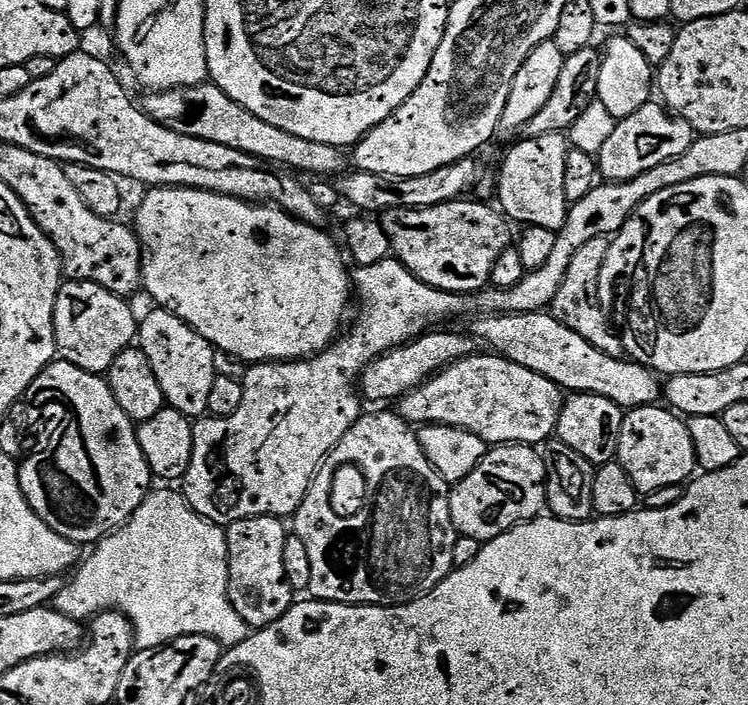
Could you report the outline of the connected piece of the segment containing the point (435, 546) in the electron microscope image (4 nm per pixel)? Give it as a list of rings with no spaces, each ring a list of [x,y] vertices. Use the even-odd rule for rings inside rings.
[[[372,410],[369,414],[361,414],[358,422],[354,422],[354,426],[350,426],[350,430],[346,430],[346,434],[342,438],[342,442],[338,442],[338,446],[334,446],[334,450],[324,459],[324,465],[318,469],[315,478],[312,479],[310,490],[306,494],[306,498],[302,502],[302,506],[298,506],[294,517],[294,535],[302,542],[302,546],[306,546],[306,554],[310,554],[310,582],[307,591],[310,593],[311,599],[328,600],[332,604],[408,604],[411,600],[418,599],[419,596],[427,596],[432,592],[437,584],[448,575],[453,567],[452,563],[452,544],[448,536],[444,533],[444,528],[440,525],[440,519],[443,521],[448,514],[448,496],[436,496],[436,484],[441,483],[440,475],[437,474],[430,466],[430,462],[426,458],[426,454],[420,448],[419,435],[414,431],[413,425],[409,424],[403,416],[395,411],[384,412],[388,410]],[[352,464],[355,468],[360,468],[362,474],[368,483],[368,497],[366,498],[366,506],[362,506],[362,510],[358,510],[358,514],[354,514],[350,518],[342,518],[334,512],[331,502],[332,479],[336,471],[342,466]]]

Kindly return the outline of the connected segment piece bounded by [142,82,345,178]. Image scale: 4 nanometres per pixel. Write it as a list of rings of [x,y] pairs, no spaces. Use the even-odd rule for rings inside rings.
[[[205,82],[196,84],[193,88],[171,88],[165,92],[152,90],[147,95],[144,104],[142,103],[144,113],[174,134],[186,134],[206,142],[214,142],[218,146],[233,148],[272,166],[283,166],[297,173],[309,172],[316,176],[312,178],[336,178],[345,171],[345,153],[341,149],[291,136],[286,134],[286,130],[278,130],[278,126],[270,126],[270,122],[262,122],[262,118],[250,114],[250,110],[234,102],[234,98],[225,94],[217,84]]]

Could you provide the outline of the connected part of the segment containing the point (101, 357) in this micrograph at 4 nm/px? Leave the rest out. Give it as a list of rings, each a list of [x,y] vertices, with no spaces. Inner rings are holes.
[[[69,279],[61,283],[60,293],[54,308],[54,334],[59,359],[70,362],[87,372],[107,373],[108,368],[128,348],[133,347],[138,336],[138,316],[132,313],[129,301],[89,280]]]

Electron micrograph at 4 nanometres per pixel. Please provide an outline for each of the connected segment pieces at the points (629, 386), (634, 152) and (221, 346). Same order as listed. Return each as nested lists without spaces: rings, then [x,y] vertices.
[[[551,311],[514,312],[511,314],[484,314],[470,329],[477,341],[489,344],[505,360],[512,360],[534,374],[550,378],[568,394],[589,392],[602,398],[610,398],[619,408],[631,410],[647,404],[656,404],[662,396],[662,380],[657,373],[643,363],[618,356],[607,356],[598,350],[582,334],[574,334],[564,324],[554,318]]]
[[[649,102],[634,114],[617,123],[614,134],[598,154],[600,175],[605,181],[633,180],[643,172],[662,166],[662,162],[678,159],[694,139],[692,128],[685,120],[668,111],[660,102]]]
[[[201,188],[151,189],[141,208],[135,212],[134,221],[134,231],[140,238],[144,254],[143,291],[148,291],[152,295],[153,305],[164,308],[167,312],[175,312],[178,318],[185,320],[195,332],[202,334],[202,338],[209,340],[212,347],[223,355],[225,352],[236,360],[245,360],[245,365],[248,366],[285,360],[307,360],[309,356],[317,356],[318,353],[326,351],[341,335],[340,327],[343,326],[344,315],[348,312],[348,299],[354,296],[354,284],[350,279],[350,268],[345,257],[342,252],[340,257],[335,242],[323,232],[323,227],[298,220],[283,208],[269,206],[263,202],[249,202],[238,196],[230,196],[227,192],[207,192]]]

